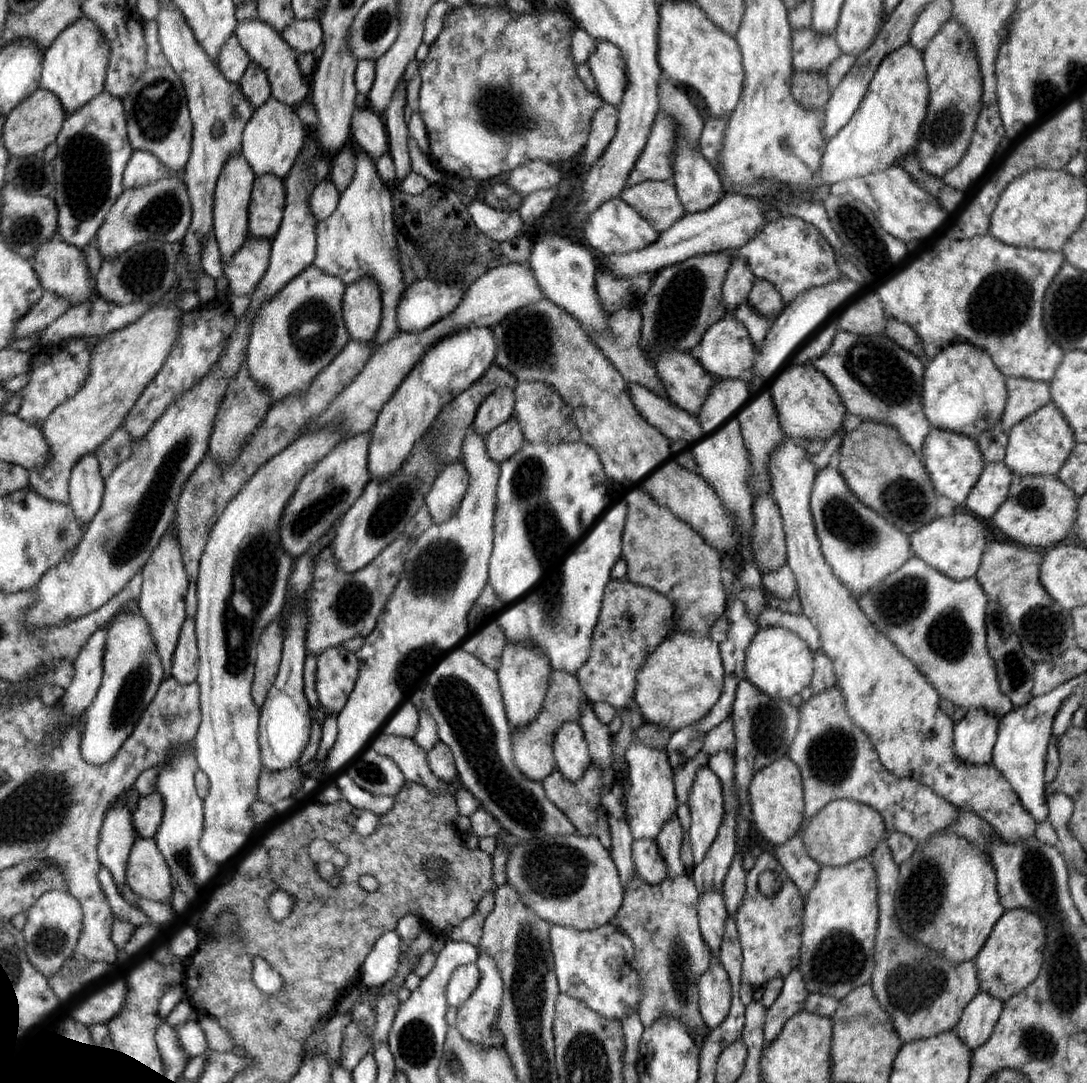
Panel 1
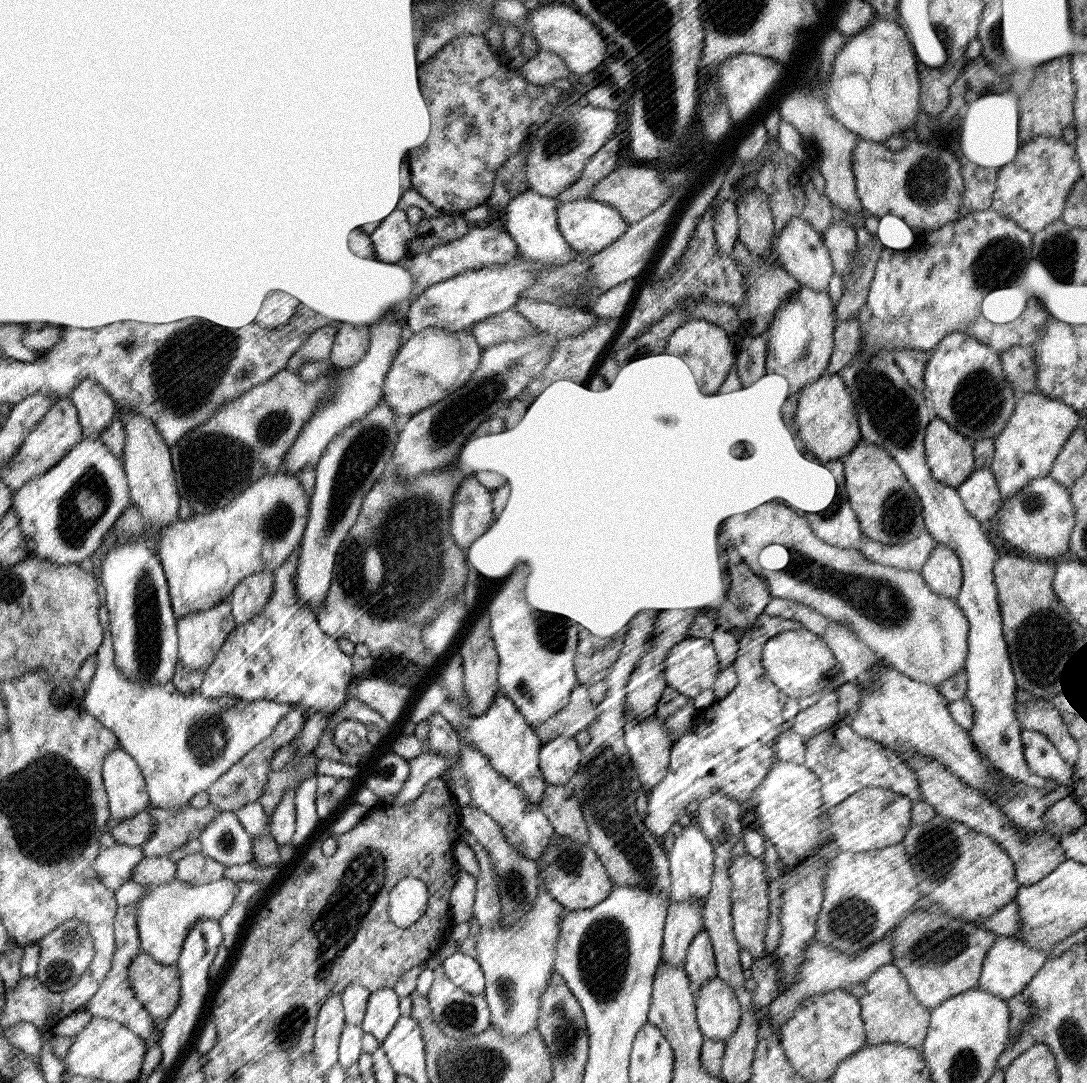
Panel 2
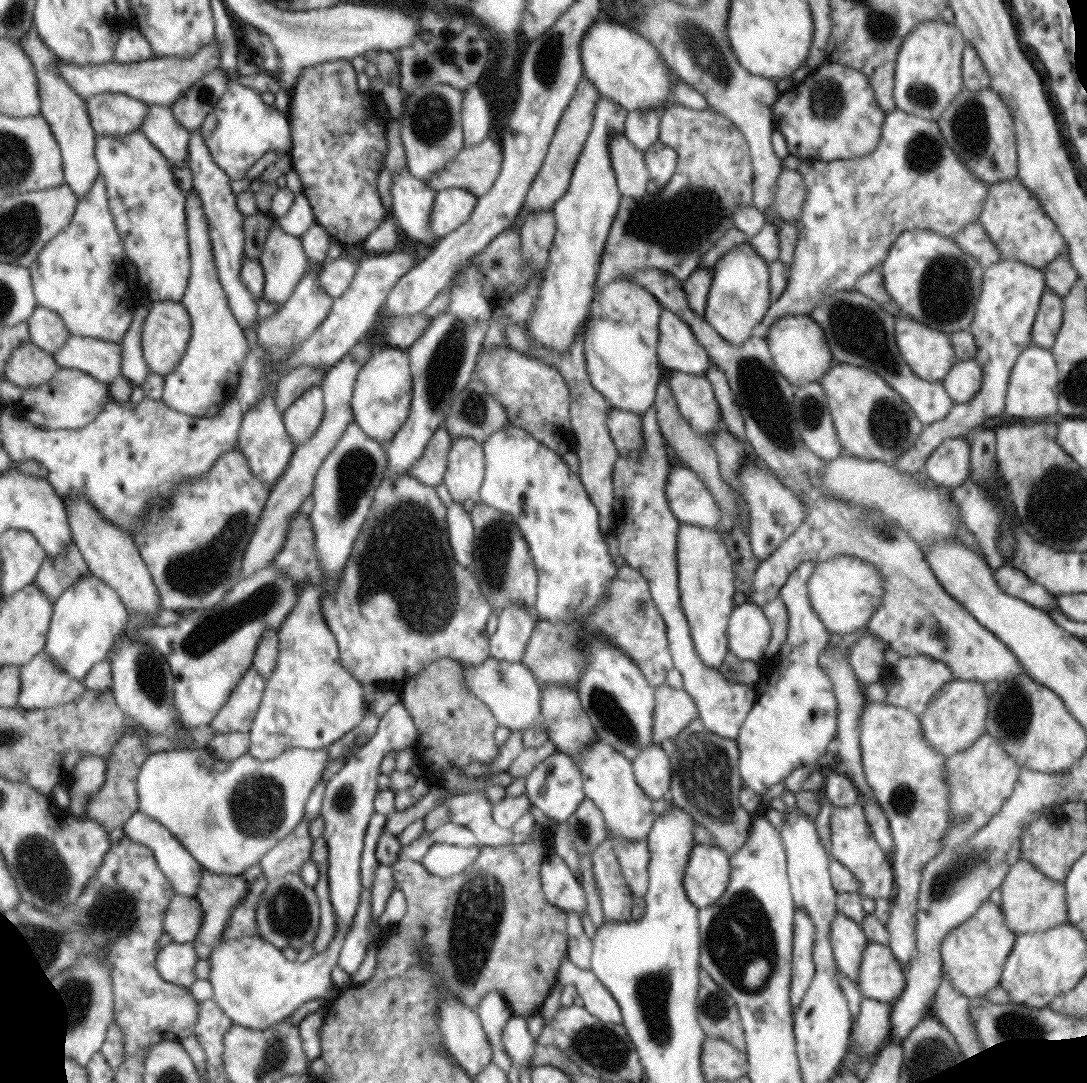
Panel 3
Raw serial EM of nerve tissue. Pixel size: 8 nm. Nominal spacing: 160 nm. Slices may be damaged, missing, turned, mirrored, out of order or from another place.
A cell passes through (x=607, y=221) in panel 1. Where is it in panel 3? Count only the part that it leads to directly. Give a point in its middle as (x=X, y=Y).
(x=453, y=208)

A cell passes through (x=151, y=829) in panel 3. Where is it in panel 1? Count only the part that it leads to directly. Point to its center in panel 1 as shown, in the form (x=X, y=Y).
(x=116, y=841)

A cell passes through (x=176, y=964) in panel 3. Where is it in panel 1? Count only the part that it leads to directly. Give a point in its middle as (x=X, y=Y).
(x=148, y=875)

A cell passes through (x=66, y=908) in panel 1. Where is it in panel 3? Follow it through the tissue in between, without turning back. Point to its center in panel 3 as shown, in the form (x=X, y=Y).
(x=171, y=1076)

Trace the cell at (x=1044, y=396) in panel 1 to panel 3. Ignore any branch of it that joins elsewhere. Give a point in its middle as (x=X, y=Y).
(x=973, y=238)

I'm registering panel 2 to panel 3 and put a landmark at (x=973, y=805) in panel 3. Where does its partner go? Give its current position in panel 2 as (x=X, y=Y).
(x=877, y=901)

